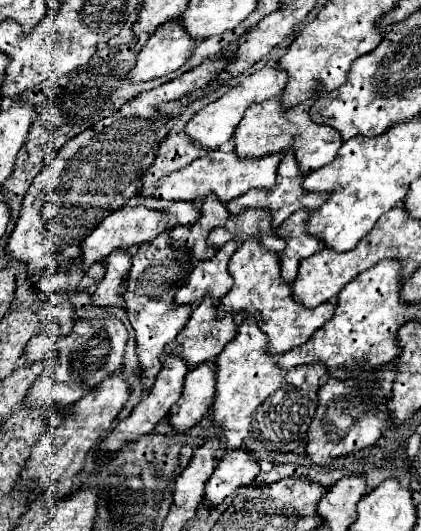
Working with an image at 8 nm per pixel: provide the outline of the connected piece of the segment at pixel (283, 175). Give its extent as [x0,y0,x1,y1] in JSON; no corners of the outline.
[226,151,330,229]

